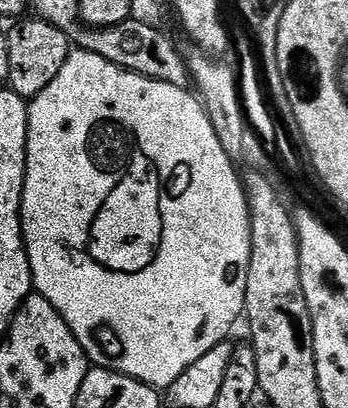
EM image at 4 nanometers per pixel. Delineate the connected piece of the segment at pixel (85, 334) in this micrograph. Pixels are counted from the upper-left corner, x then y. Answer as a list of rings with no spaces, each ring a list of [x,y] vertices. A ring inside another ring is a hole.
[[[75,49],[72,50],[71,55],[65,61],[61,73],[57,73],[57,77],[53,77],[53,81],[49,81],[46,91],[41,92],[38,97],[30,100],[27,109],[27,168],[25,169],[22,214],[23,244],[27,246],[27,256],[31,266],[31,281],[34,290],[47,298],[49,305],[53,305],[53,309],[57,309],[57,313],[61,313],[65,323],[71,325],[73,337],[79,342],[81,349],[87,354],[88,360],[96,368],[119,371],[122,375],[128,375],[130,379],[148,383],[150,387],[156,389],[166,389],[169,385],[173,385],[173,381],[177,381],[177,377],[181,377],[181,373],[185,373],[185,369],[189,369],[189,365],[193,365],[193,361],[197,361],[197,357],[205,357],[205,353],[209,353],[209,349],[213,349],[213,345],[224,342],[228,338],[227,334],[230,333],[231,326],[238,319],[240,322],[241,316],[245,311],[245,289],[247,288],[249,265],[251,264],[251,211],[247,208],[247,193],[244,180],[241,178],[241,175],[235,172],[236,164],[227,156],[225,149],[221,149],[221,141],[217,139],[215,126],[211,124],[211,118],[207,116],[207,111],[203,108],[202,102],[192,92],[191,96],[189,92],[190,90],[187,87],[169,85],[165,81],[141,77],[137,73],[126,71],[124,67],[113,65],[113,61],[105,61],[105,57],[97,57],[97,53]],[[78,143],[79,159],[81,162],[87,163],[87,167],[79,167],[78,157],[71,155],[71,147],[77,146]]]

